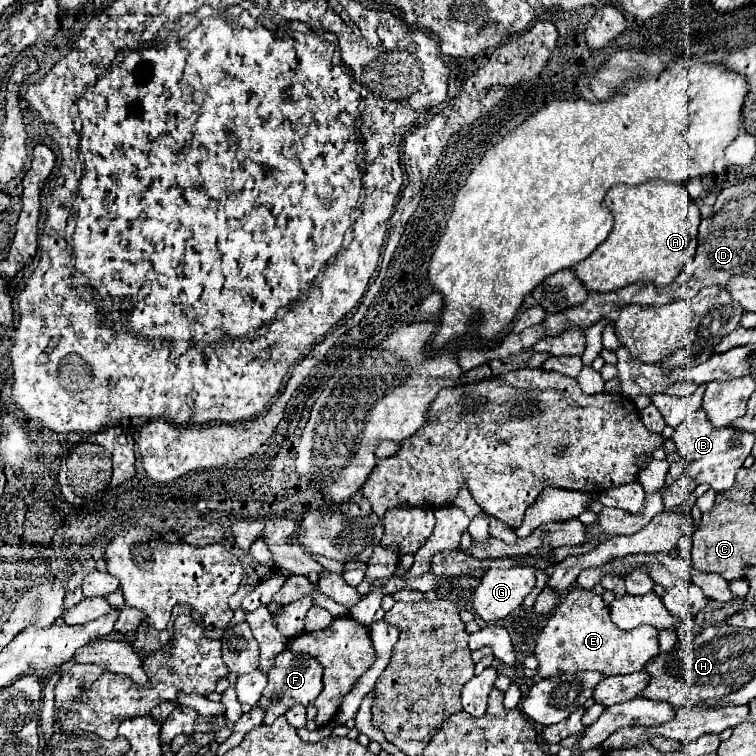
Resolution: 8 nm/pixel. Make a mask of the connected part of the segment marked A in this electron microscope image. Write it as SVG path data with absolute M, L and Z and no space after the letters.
M650 180L638 186L624 186L624 184L612 186L604 202L612 210L614 230L588 258L578 262L574 268L576 276L584 282L584 286L590 292L612 292L634 282L652 282L656 286L668 286L678 274L678 270L694 258L696 246L698 246L696 236L698 236L698 226L702 216L684 184Z

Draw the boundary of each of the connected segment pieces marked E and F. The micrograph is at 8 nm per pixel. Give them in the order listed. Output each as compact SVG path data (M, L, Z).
M576 586L554 608L536 640L534 654L540 662L538 674L542 678L582 670L602 672L604 676L632 674L640 672L644 664L658 654L658 630L652 626L638 626L632 630L616 628L610 620L608 606L602 602L602 596Z
M280 652L276 656L276 664L268 676L268 684L262 692L262 698L258 700L258 706L266 712L262 724L272 724L278 716L286 714L294 704L302 706L314 706L314 700L322 692L322 668L320 662L312 656L300 656L294 652Z

